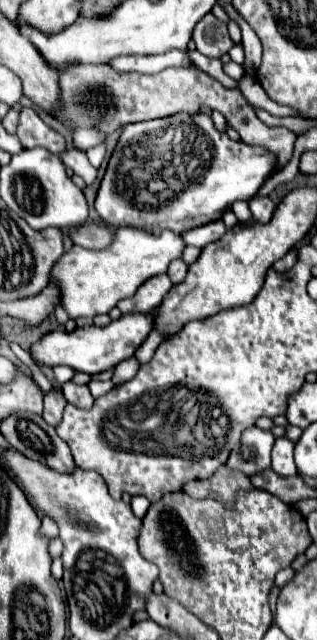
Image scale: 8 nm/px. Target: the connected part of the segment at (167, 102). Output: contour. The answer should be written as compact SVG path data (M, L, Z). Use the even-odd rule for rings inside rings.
M71 66L59 74L59 108L51 112L53 118L57 118L67 132L73 132L77 128L97 128L101 134L109 136L111 132L119 130L125 124L131 122L143 122L153 118L163 118L177 112L199 112L201 106L209 106L211 110L219 110L225 120L239 132L241 140L245 144L263 146L271 150L277 160L279 168L283 168L291 154L295 144L295 132L287 128L271 128L265 126L253 112L251 104L245 100L245 96L233 88L221 86L215 78L201 72L199 68L165 68L161 74L155 74L155 88L149 88L149 74L139 72L117 72L111 66ZM105 106L105 108L101 108Z

